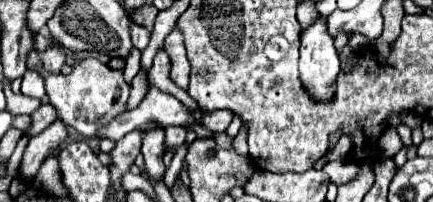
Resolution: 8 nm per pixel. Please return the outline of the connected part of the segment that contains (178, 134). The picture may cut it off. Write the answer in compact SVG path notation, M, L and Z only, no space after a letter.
M170 125L170 127L166 127L164 131L166 131L166 135L164 135L166 147L174 149L174 147L180 147L180 145L184 143L184 137L186 137L186 129L184 129L184 127L174 127L174 125Z

